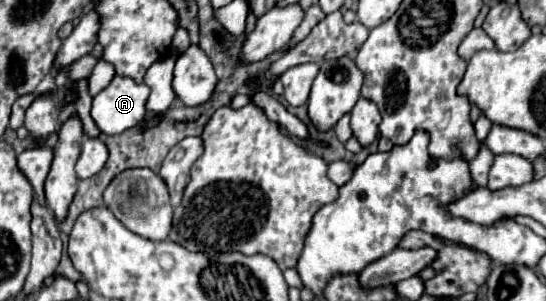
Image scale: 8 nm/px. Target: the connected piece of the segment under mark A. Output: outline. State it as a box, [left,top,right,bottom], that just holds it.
[91,76,149,134]

